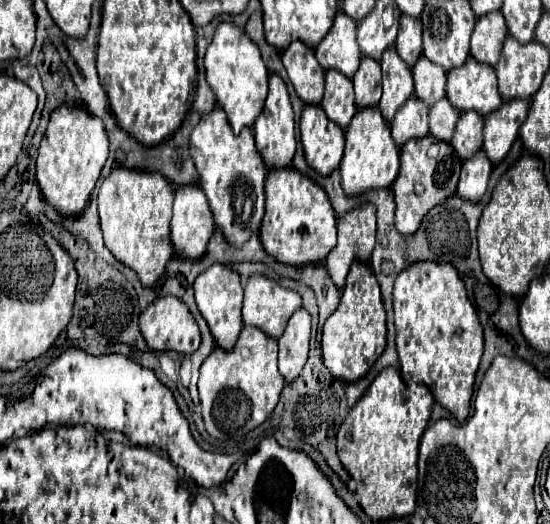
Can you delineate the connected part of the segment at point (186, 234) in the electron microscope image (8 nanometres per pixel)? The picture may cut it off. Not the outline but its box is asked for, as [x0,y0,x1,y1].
[171,184,215,260]

